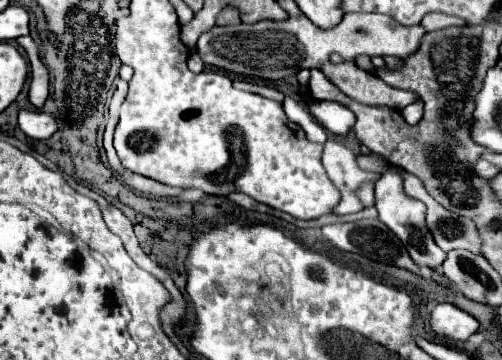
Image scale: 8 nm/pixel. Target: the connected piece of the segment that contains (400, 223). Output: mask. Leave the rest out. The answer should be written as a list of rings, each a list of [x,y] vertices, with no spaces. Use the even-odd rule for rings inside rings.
[[[387,172],[377,180],[377,184],[375,184],[375,208],[379,210],[379,220],[383,224],[387,224],[393,234],[397,234],[397,238],[403,242],[403,246],[411,254],[413,262],[417,262],[419,266],[429,266],[429,268],[439,268],[443,264],[447,254],[443,250],[439,250],[439,246],[435,244],[435,240],[425,224],[425,210],[427,208],[423,202],[413,200],[411,196],[407,196],[403,192],[403,178],[397,172]]]

